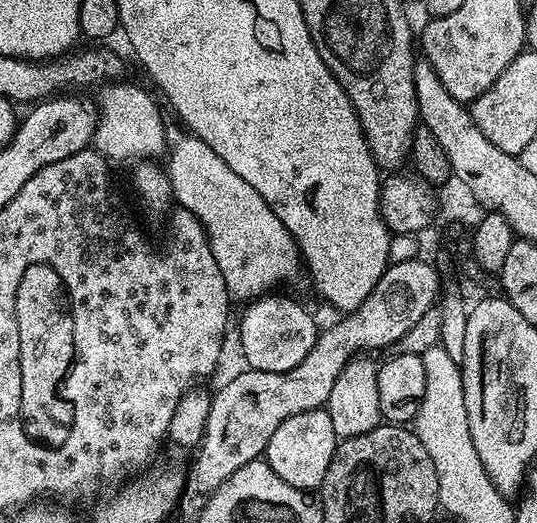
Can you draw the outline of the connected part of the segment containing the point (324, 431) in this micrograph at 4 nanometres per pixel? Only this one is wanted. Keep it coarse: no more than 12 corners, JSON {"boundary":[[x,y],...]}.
{"boundary":[[329,410],[288,416],[264,461],[317,491],[340,439]]}

